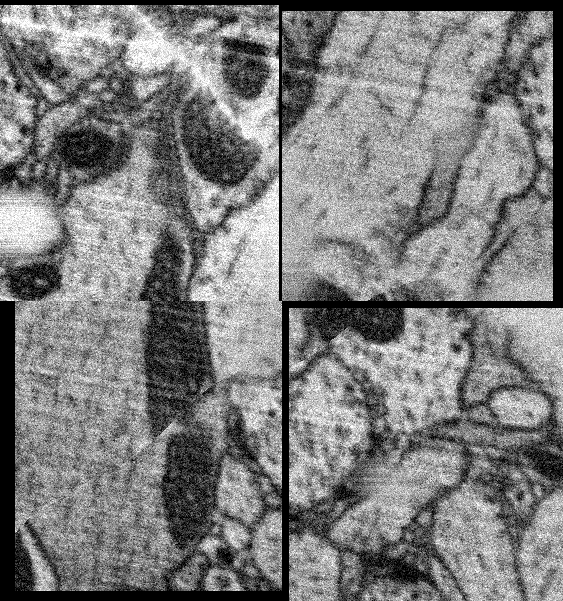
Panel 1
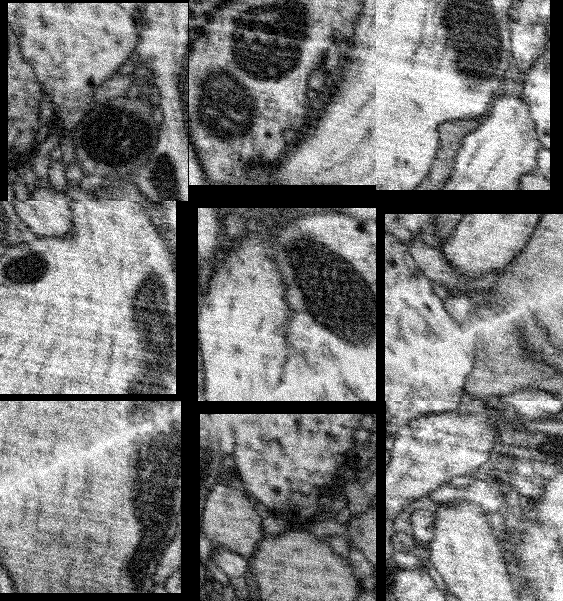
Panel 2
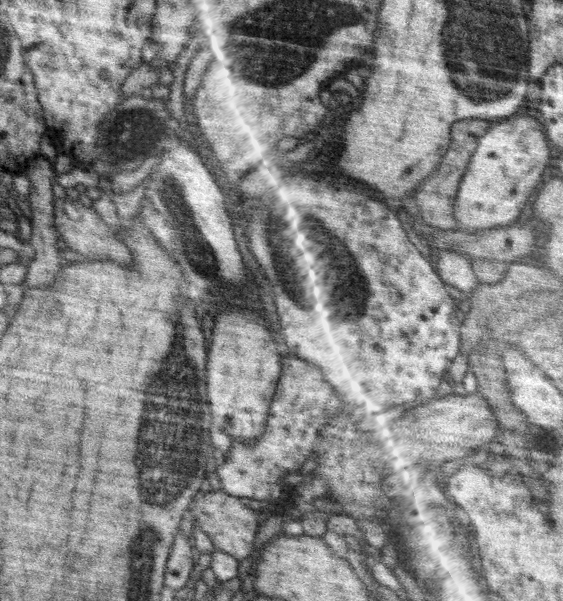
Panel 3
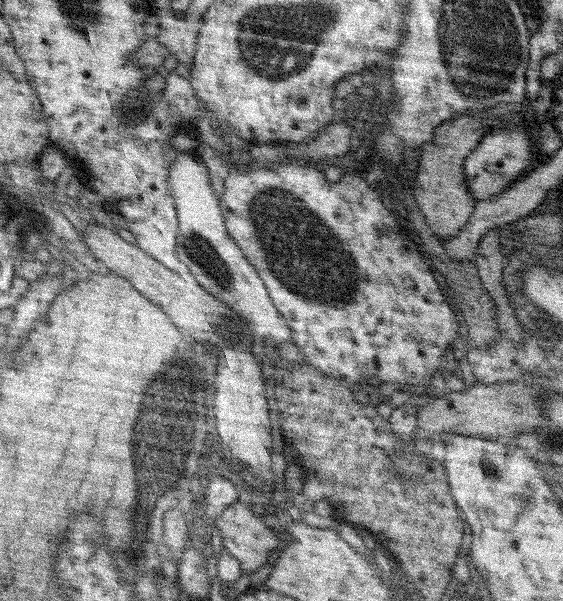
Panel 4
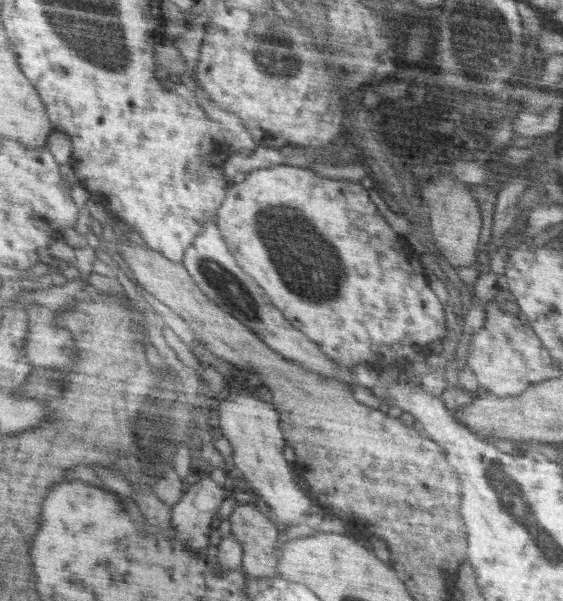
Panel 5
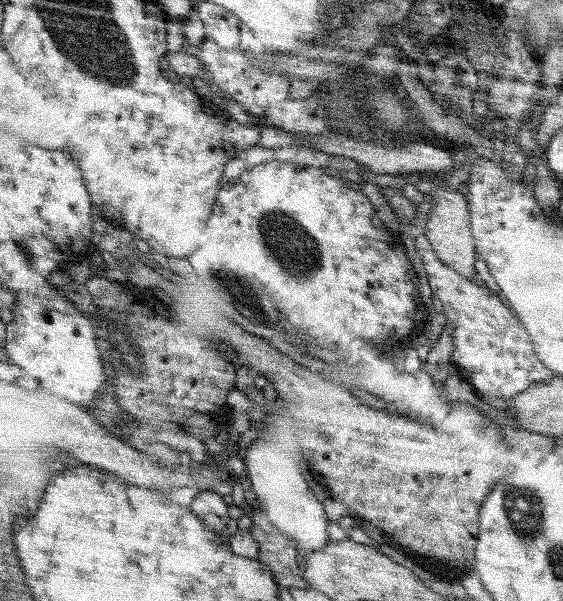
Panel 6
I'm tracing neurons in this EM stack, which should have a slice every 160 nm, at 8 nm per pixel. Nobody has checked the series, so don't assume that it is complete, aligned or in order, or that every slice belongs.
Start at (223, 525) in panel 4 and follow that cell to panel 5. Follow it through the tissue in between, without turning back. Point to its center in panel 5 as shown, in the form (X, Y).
(258, 534)

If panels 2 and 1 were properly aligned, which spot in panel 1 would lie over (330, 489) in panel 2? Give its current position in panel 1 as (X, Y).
(337, 484)

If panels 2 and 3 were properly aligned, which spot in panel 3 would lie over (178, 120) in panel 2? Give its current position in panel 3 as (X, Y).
(182, 123)

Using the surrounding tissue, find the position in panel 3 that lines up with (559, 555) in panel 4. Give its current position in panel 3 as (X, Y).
(558, 557)

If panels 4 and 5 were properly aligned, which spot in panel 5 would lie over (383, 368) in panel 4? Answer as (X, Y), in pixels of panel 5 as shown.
(386, 378)

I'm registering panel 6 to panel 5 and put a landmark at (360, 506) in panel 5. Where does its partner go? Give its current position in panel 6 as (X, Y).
(367, 511)

